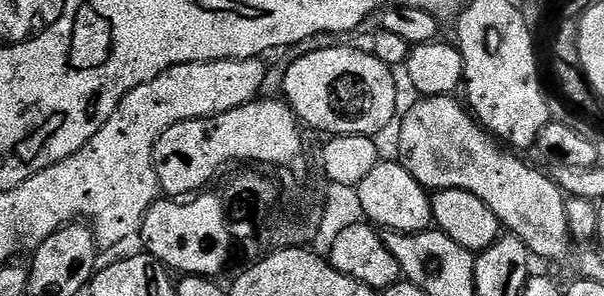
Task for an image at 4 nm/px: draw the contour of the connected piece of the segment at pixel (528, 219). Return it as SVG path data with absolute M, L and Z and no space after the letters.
M425 96L408 113L401 115L400 156L404 168L426 190L462 190L474 194L500 219L509 233L526 242L533 257L560 260L568 252L570 235L567 224L566 193L551 175L523 164L511 151L505 150L473 117L463 103L452 96Z

